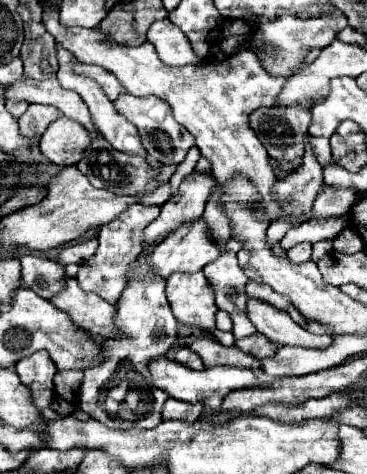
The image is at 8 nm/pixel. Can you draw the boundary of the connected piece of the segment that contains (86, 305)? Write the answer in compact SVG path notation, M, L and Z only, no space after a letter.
M68 279L66 289L58 293L52 303L58 305L58 309L66 311L74 323L82 325L90 333L102 335L104 339L118 337L118 327L114 325L114 305L104 301L100 295L80 289L76 279Z

